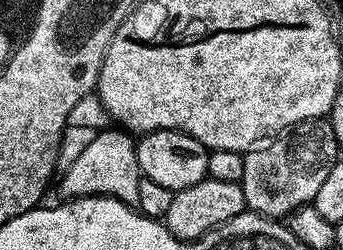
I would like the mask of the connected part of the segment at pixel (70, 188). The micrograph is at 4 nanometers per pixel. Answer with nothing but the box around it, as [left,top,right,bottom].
[59,127,142,207]

